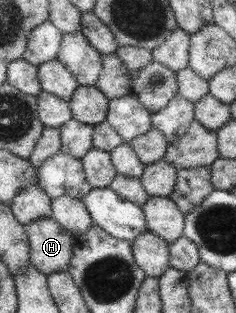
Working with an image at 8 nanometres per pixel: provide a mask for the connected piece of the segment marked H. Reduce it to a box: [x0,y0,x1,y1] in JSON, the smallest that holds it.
[25,216,74,276]

